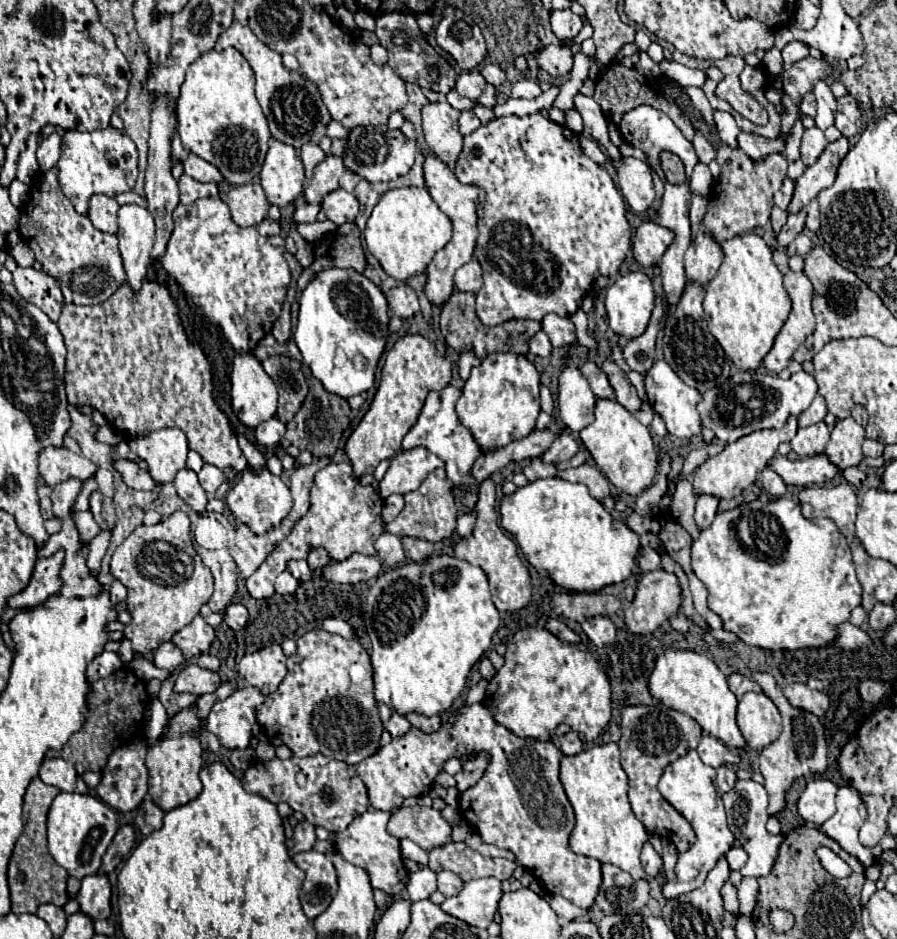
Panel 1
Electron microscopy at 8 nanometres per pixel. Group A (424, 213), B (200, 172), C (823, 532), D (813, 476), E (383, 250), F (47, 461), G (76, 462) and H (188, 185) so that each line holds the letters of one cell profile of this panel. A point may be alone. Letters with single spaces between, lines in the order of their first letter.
A E
B
C
D
F G
H

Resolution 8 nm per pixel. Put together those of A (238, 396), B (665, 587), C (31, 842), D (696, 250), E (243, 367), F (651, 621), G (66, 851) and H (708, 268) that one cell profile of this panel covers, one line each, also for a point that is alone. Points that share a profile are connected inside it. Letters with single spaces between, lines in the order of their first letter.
A E
B F
C
D H
G

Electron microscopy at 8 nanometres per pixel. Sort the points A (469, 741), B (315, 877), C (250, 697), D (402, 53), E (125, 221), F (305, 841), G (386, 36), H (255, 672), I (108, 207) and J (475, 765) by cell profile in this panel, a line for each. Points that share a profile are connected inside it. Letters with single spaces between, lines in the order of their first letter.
A
B
C
D G
E
F
H
I
J

